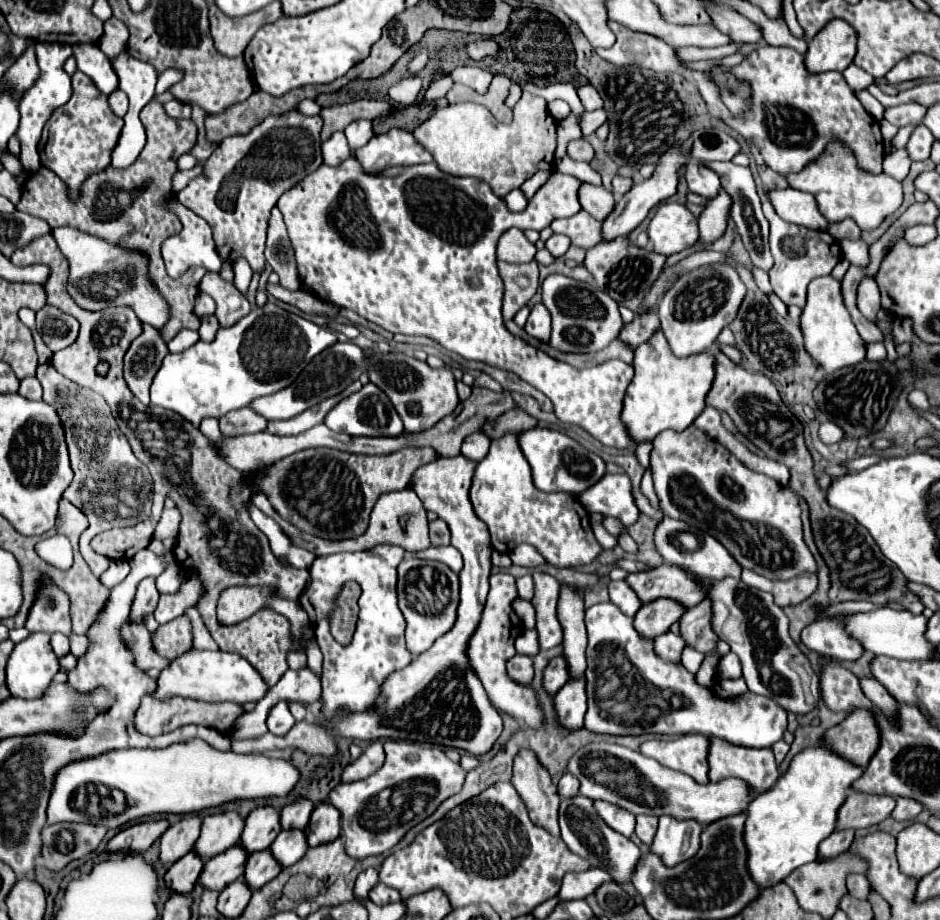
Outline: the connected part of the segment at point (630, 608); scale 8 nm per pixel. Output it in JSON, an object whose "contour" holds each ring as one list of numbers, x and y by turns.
{"contour":[[616,580,616,582,610,582,610,600,624,612,628,614,630,618,636,616,636,612,640,610,642,602,640,598,636,596,636,592,624,582,624,580]]}

